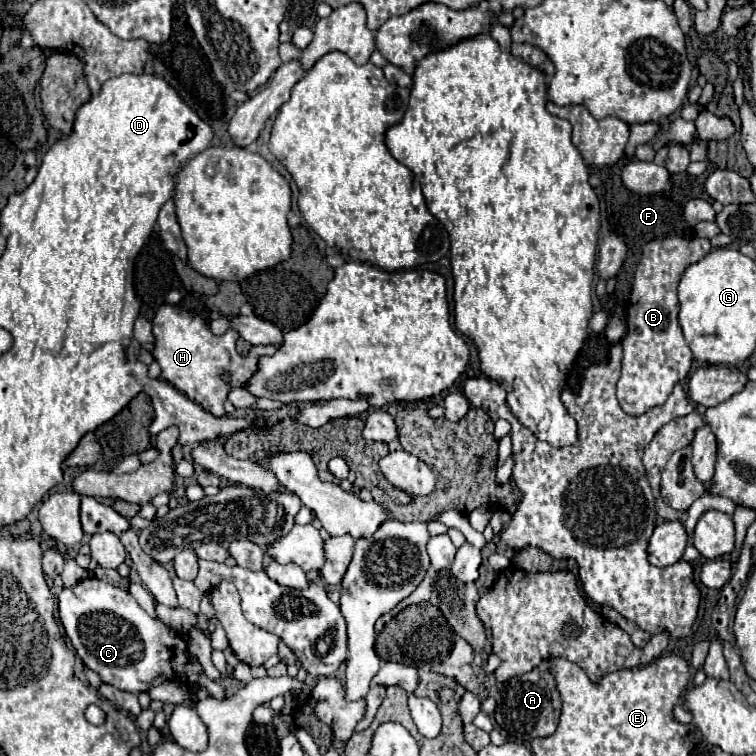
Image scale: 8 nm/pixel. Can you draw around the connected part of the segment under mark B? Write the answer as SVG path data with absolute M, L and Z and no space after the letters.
M666 237L644 247L642 259L634 273L634 285L628 307L628 333L622 339L624 359L618 381L618 403L628 415L644 415L644 411L662 405L672 393L674 385L684 381L692 367L692 351L678 325L678 297L676 287L684 269L698 263L712 249L708 239Z

